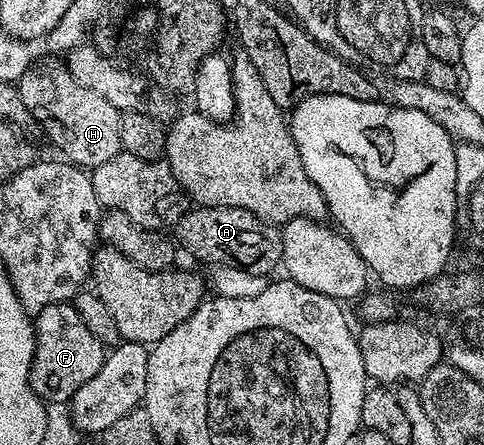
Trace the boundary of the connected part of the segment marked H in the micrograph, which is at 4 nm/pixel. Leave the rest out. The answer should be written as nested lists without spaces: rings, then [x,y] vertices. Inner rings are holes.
[[[60,58],[37,59],[18,81],[20,97],[29,117],[41,120],[48,136],[60,147],[59,155],[85,170],[102,166],[122,150],[120,147],[121,109],[114,107],[102,94],[86,90],[74,80],[67,63]]]

